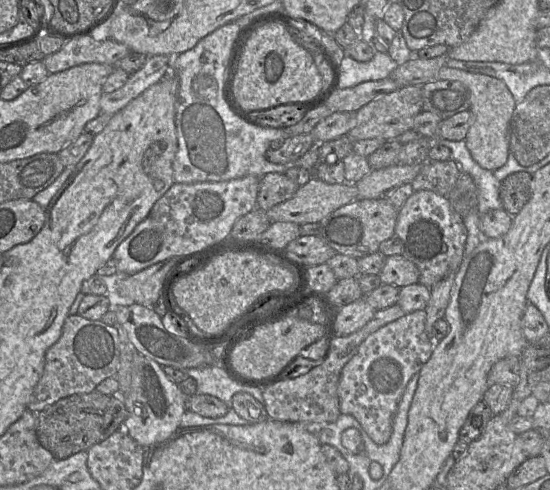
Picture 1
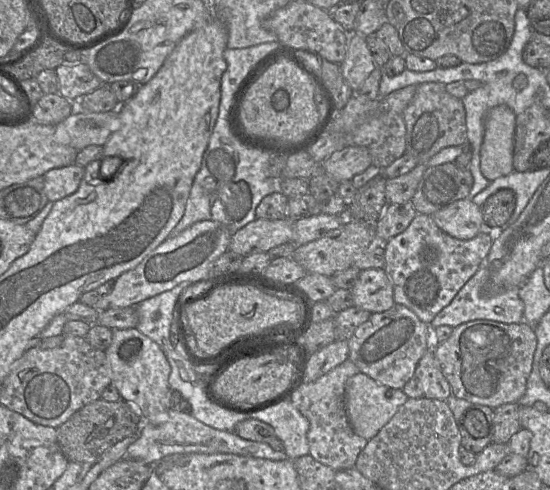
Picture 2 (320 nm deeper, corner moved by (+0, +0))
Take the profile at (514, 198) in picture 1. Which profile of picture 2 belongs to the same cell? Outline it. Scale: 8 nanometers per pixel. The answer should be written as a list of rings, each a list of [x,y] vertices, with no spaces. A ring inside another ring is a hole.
[[[500,189],[483,204],[484,222],[489,227],[505,227],[516,208],[516,195],[511,189]]]

